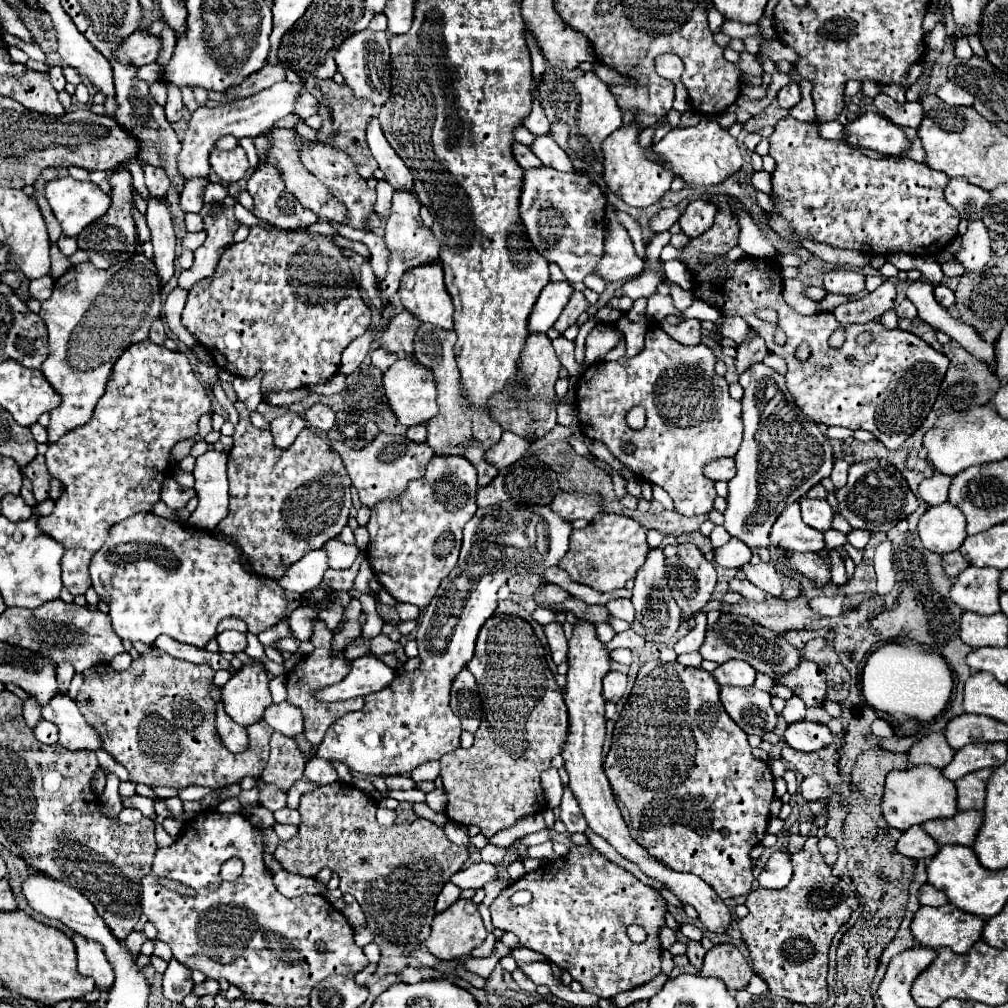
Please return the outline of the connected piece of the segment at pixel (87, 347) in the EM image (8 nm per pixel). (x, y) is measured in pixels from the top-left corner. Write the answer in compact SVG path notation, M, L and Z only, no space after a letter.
M138 241L136 253L126 259L118 261L108 269L96 269L90 261L72 265L56 283L52 297L42 303L40 317L48 327L48 345L50 353L44 361L44 375L52 383L52 387L60 393L62 403L60 407L50 411L50 425L48 425L48 443L56 443L64 433L84 425L96 407L96 401L104 395L108 377L112 373L114 363L118 357L134 343L148 339L150 325L162 317L162 283L156 275L154 259L142 253L142 243Z

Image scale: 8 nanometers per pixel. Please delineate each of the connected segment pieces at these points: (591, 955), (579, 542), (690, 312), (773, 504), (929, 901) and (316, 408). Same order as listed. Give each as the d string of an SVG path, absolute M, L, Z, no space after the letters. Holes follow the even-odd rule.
M584 847L576 851L588 855L576 857L576 863L568 855L558 861L548 861L540 865L540 869L526 873L522 879L506 887L490 905L492 925L504 931L512 931L522 947L538 951L546 955L548 961L566 969L574 977L574 981L582 983L584 991L596 993L598 997L610 997L610 995L614 997L622 991L644 985L646 981L650 981L654 975L660 973L658 929L664 925L664 899L658 895L656 889L640 883L638 879L634 879L632 873L624 871L616 863L610 863L594 847ZM520 889L530 891L532 901L528 905L514 907L510 905L510 895L514 895ZM634 924L646 929L648 936L644 943L632 943L628 939L626 929Z
M602 515L586 529L572 531L570 549L560 561L560 567L566 569L576 583L588 585L596 591L614 591L624 587L628 579L636 577L638 569L644 565L648 549L646 531L640 523L624 515Z
M700 299L694 301L682 315L689 319L700 319L700 321L718 321L718 319L722 317L722 313L720 313L716 307L708 305L706 301L700 301Z
M752 363L744 373L740 373L740 385L744 387L742 397L742 423L744 439L736 453L736 475L728 481L728 507L724 513L724 527L732 537L742 539L750 549L768 547L768 535L778 519L778 515L794 501L804 497L810 487L820 483L830 475L834 467L834 455L828 439L820 433L818 425L804 417L798 409L794 397L786 389L784 377L764 363Z
M924 883L918 889L918 901L920 901L920 905L934 905L934 907L938 907L938 905L944 905L948 899L946 899L946 895L942 891L938 891L932 885Z
M316 403L306 411L306 419L312 427L316 427L320 431L330 431L334 425L334 409L328 405Z

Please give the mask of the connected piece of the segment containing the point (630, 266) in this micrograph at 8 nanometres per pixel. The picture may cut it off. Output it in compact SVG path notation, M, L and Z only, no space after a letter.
M612 203L606 205L606 219L610 233L606 235L604 257L596 267L596 273L608 281L622 281L638 277L644 271L644 261L636 255L626 227L618 221Z

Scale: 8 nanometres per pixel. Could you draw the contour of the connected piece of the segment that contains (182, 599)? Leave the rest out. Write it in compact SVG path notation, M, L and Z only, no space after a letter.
M150 511L136 513L110 529L106 545L90 561L90 577L98 597L110 607L108 613L112 617L114 633L132 643L142 641L152 645L152 641L164 633L180 643L204 647L212 637L216 637L216 625L224 617L238 617L248 625L250 633L260 635L286 617L290 605L286 591L274 579L260 579L246 569L236 545L210 531L176 523Z

